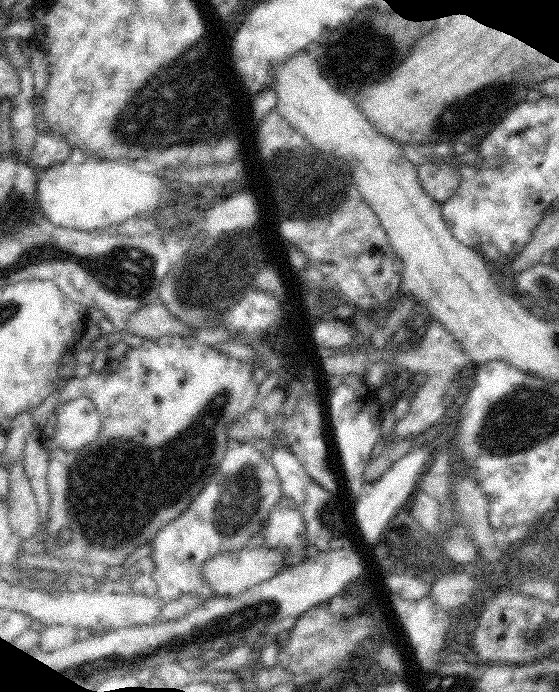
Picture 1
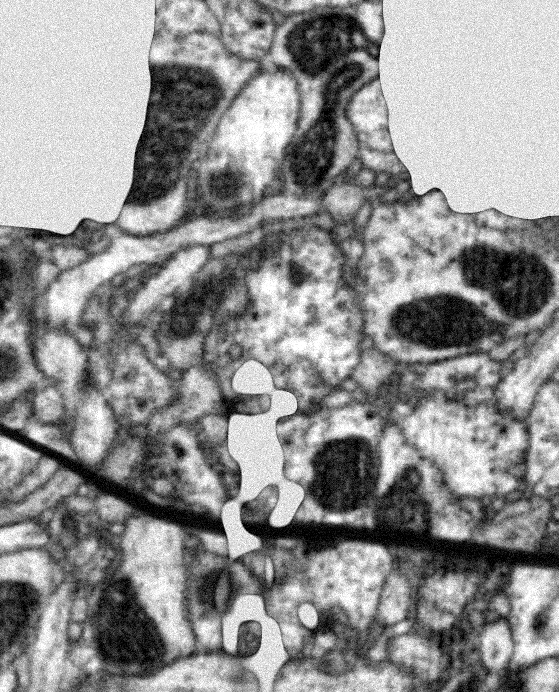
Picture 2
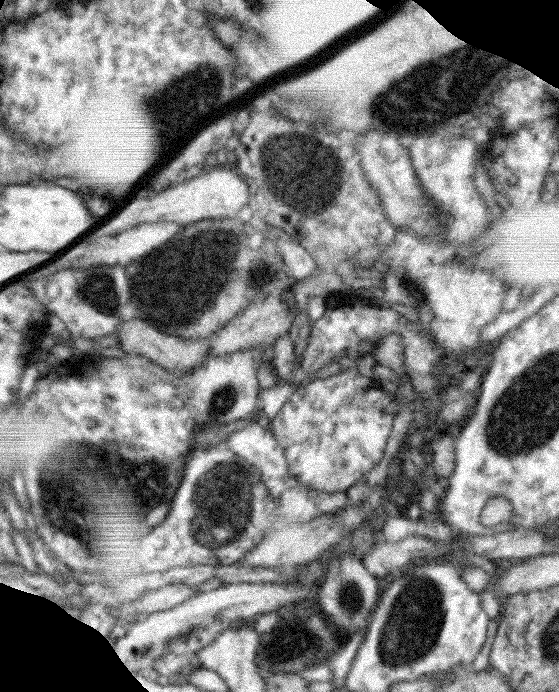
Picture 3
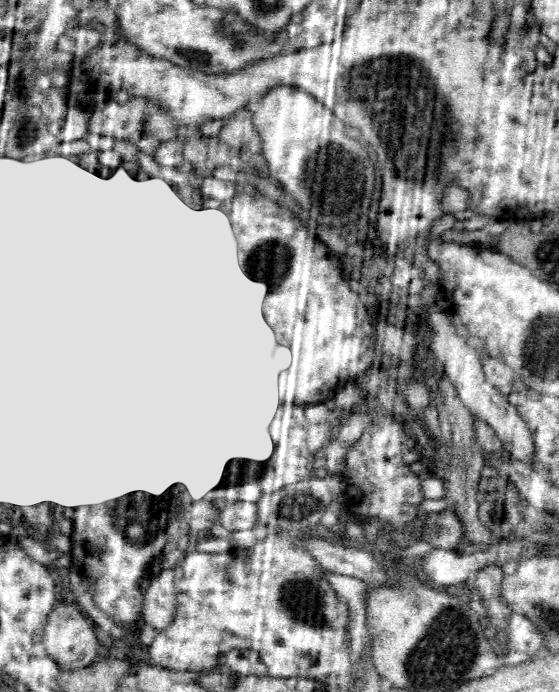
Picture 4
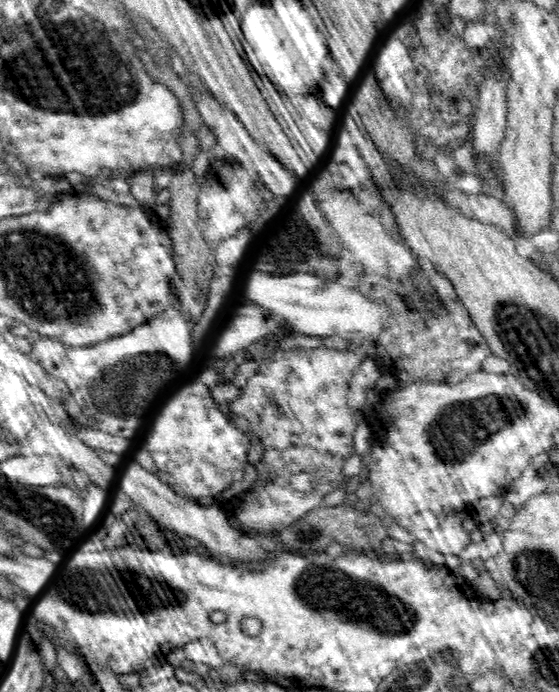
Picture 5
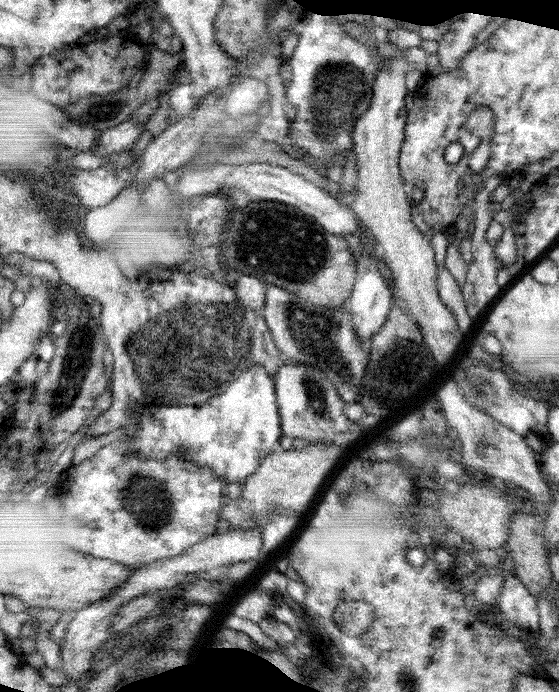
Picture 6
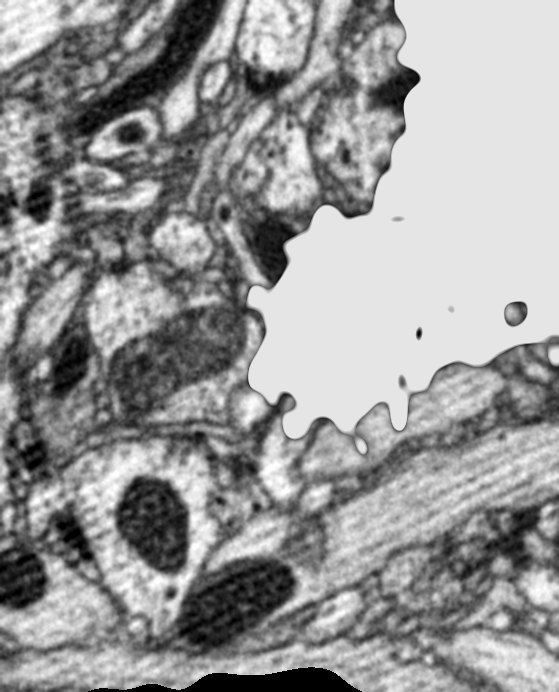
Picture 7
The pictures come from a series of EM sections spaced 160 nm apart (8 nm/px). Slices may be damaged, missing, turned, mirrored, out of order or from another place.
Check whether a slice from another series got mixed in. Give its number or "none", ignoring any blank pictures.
none

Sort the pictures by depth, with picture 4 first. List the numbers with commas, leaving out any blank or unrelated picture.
4, 2, 1, 3, 5, 7, 6

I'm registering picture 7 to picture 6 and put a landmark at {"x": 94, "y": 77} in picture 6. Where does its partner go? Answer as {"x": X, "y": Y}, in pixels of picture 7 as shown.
{"x": 42, "y": 106}

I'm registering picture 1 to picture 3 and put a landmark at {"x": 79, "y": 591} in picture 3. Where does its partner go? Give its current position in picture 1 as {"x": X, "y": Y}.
{"x": 67, "y": 583}

